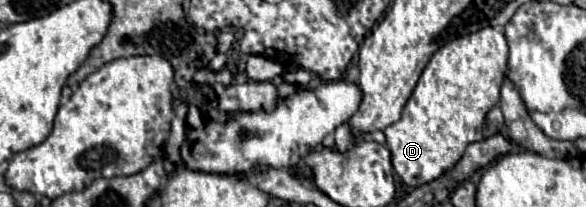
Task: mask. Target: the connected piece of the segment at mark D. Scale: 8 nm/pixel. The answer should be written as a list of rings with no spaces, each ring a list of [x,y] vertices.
[[[490,26],[448,42],[430,58],[410,100],[402,110],[402,118],[384,130],[386,148],[392,154],[392,166],[408,186],[416,188],[436,180],[444,170],[452,168],[462,158],[468,144],[482,140],[484,118],[500,100],[500,84],[506,76],[506,70],[508,70],[506,36],[498,28]]]

